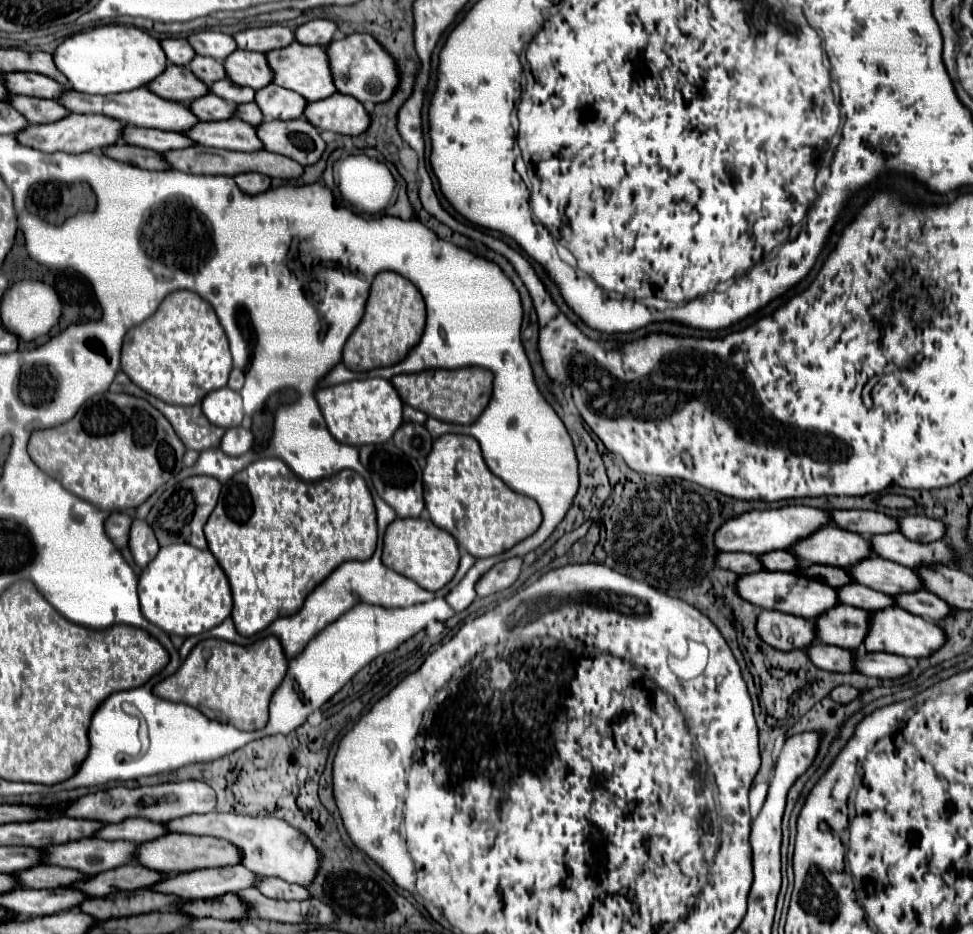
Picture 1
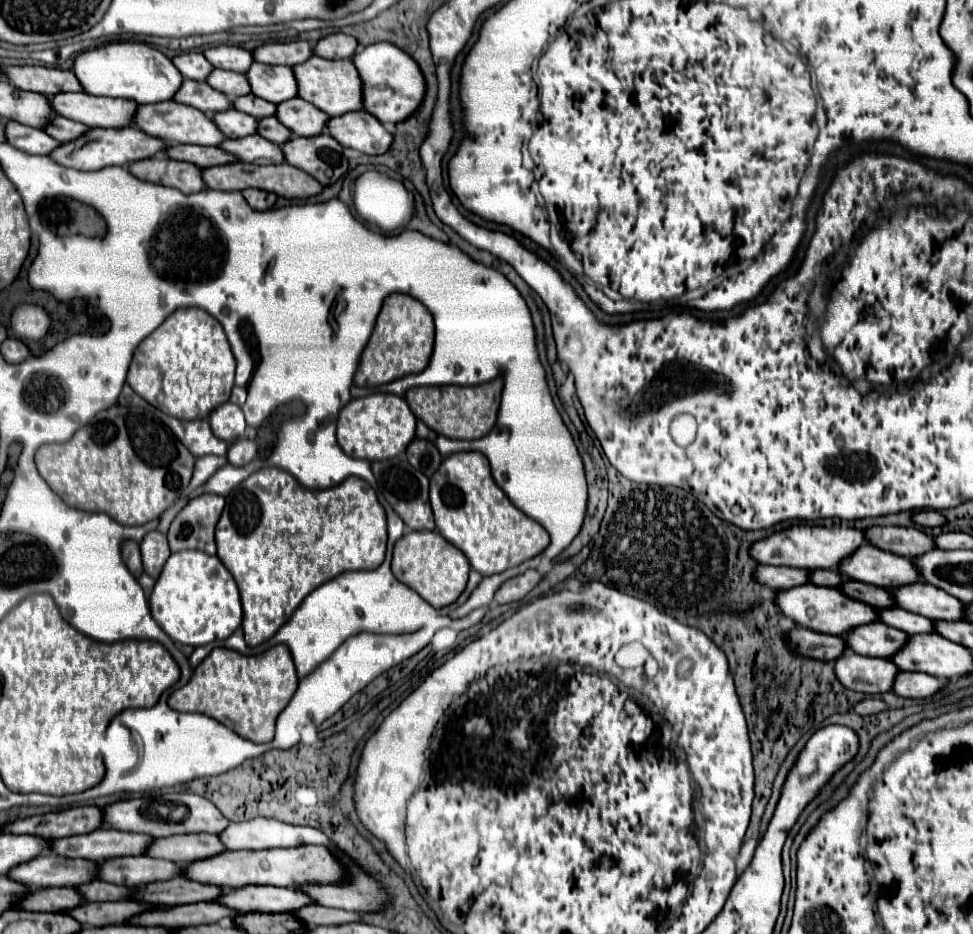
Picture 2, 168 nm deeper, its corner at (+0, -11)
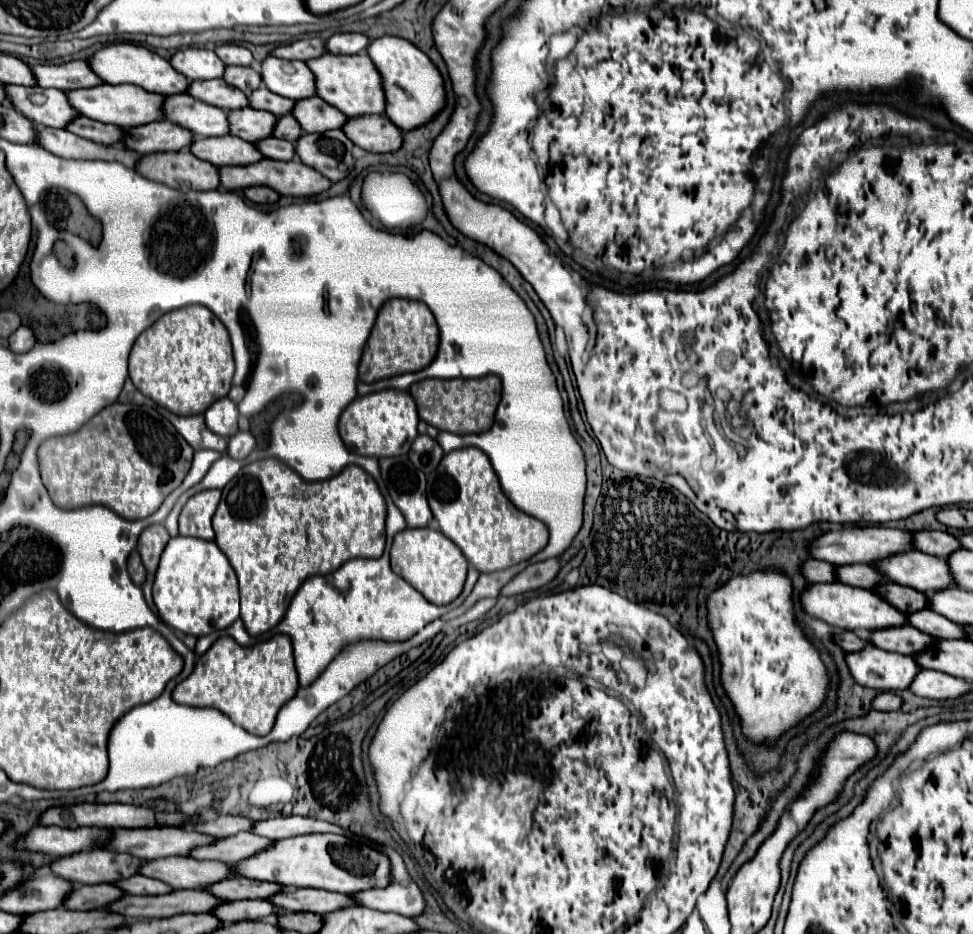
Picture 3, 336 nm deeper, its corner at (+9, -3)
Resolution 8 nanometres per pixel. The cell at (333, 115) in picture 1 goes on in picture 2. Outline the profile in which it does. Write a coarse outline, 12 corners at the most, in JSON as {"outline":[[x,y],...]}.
{"outline":[[369,112],[327,122],[329,134],[363,154],[385,154],[393,134]]}

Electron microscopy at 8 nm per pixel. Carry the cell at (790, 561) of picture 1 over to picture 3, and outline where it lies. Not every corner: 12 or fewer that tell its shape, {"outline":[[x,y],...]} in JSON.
{"outline":[[868,564],[836,566],[836,580],[872,588],[882,576]]}

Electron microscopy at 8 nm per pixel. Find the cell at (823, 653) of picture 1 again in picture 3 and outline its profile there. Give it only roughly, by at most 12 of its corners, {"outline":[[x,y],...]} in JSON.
{"outline":[[874,646],[846,654],[852,678],[874,690],[906,690],[914,658]]}

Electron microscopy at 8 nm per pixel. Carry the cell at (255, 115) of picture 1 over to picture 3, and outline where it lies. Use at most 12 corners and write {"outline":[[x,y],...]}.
{"outline":[[290,114],[280,116],[274,126],[274,136],[288,142],[302,134]]}

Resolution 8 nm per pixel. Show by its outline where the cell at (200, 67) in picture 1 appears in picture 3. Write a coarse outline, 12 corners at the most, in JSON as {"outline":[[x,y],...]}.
{"outline":[[226,66],[222,80],[242,92],[262,86],[250,66]]}

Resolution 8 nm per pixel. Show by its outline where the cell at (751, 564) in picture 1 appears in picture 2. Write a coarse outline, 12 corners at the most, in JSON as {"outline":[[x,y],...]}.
{"outline":[[759,566],[757,580],[787,590],[809,582],[811,570]]}

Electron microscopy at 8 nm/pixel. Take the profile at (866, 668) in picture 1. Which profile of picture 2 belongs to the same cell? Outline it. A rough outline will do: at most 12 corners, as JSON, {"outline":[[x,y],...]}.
{"outline":[[899,672],[895,694],[929,698],[947,680],[923,672]]}

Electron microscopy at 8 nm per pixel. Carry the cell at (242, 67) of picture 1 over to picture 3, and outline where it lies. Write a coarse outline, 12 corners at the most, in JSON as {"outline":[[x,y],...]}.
{"outline":[[268,56],[262,84],[278,96],[316,94],[304,62]]}

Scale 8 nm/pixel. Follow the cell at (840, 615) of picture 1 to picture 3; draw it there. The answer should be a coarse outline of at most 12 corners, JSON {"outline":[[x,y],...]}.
{"outline":[[908,624],[870,632],[872,646],[914,656],[936,642]]}

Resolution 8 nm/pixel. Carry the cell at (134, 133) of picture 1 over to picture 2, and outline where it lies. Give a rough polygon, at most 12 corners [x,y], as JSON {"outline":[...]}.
{"outline":[[169,146],[173,160],[193,162],[199,168],[233,164],[237,160],[223,148]]}

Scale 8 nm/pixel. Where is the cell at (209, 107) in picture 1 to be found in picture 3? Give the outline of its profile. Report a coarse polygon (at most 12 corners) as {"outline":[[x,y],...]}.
{"outline":[[264,110],[228,112],[230,134],[246,142],[272,136],[276,116]]}

